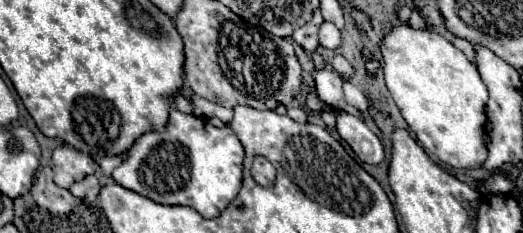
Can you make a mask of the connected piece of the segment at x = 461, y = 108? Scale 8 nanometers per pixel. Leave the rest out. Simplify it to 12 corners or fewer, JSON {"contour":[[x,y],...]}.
{"contour":[[394,26],[386,86],[428,154],[488,156],[488,90],[432,30]]}

